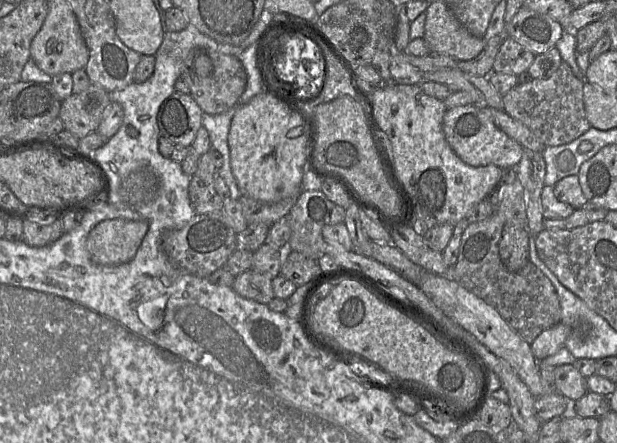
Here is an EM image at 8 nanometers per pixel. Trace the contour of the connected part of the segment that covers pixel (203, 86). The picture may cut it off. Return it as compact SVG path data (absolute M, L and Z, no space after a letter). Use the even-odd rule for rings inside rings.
M210 49L190 50L180 75L188 84L190 95L204 113L218 115L235 108L247 85L247 73L237 56L227 55ZM199 54L207 54L212 60L213 71L208 77L199 76L194 67L194 58Z

